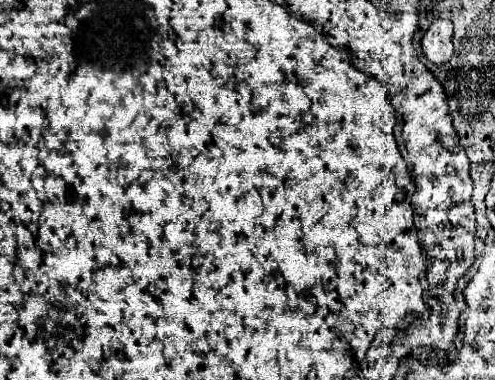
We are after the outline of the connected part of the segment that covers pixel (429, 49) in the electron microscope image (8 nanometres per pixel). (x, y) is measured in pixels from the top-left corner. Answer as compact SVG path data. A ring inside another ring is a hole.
M434 20L422 38L422 50L434 64L444 64L452 56L452 22Z

